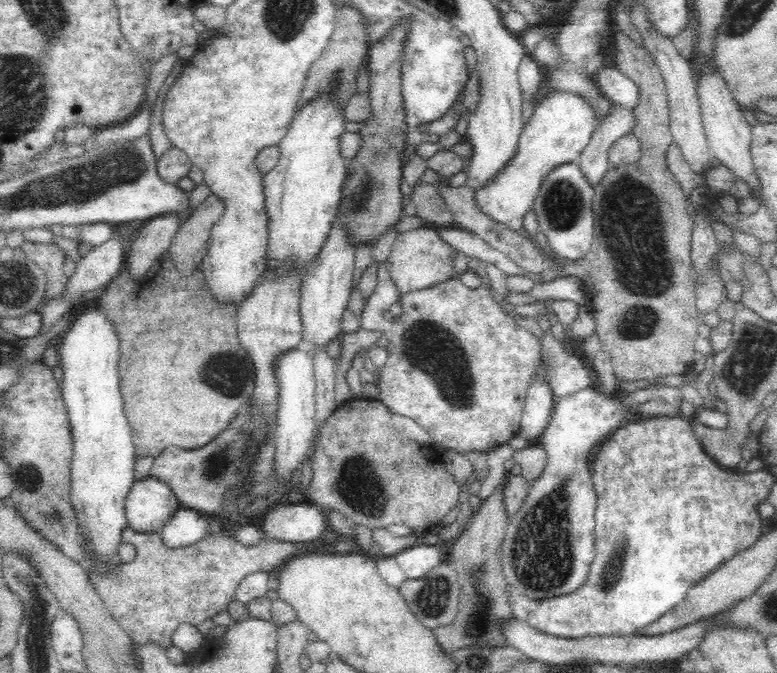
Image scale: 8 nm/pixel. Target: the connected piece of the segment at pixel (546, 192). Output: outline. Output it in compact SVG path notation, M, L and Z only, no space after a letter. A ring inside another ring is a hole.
M577 162L560 164L548 172L548 176L544 176L532 209L537 216L539 230L546 235L556 256L573 261L590 252L594 230L593 188L584 178Z

